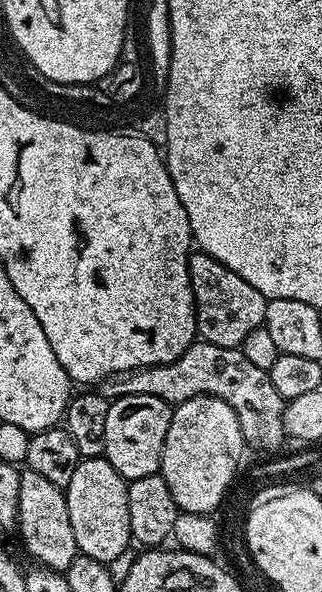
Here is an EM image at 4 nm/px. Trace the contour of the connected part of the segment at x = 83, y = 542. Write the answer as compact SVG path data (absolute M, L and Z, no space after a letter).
M85 458L77 464L73 480L65 488L69 524L73 524L73 540L78 553L89 556L98 562L110 563L117 556L128 553L133 539L129 528L128 479L122 478L107 459Z

